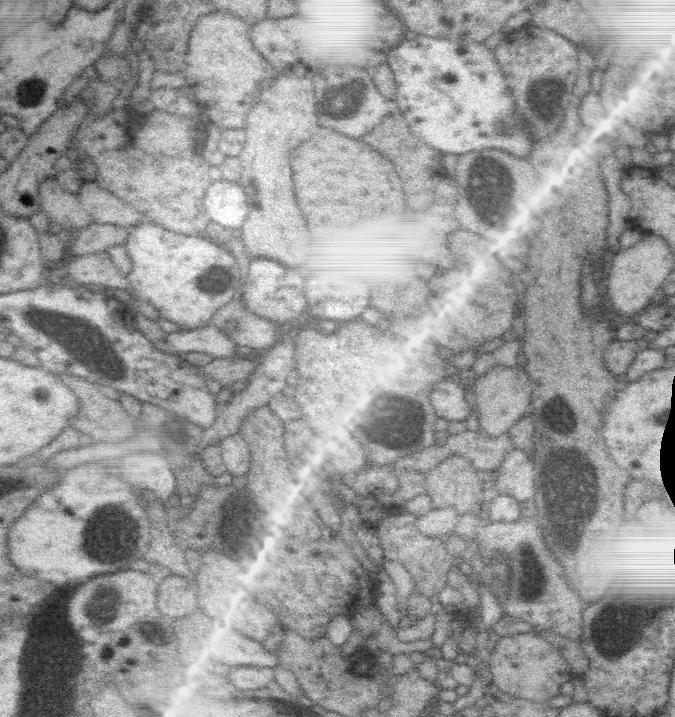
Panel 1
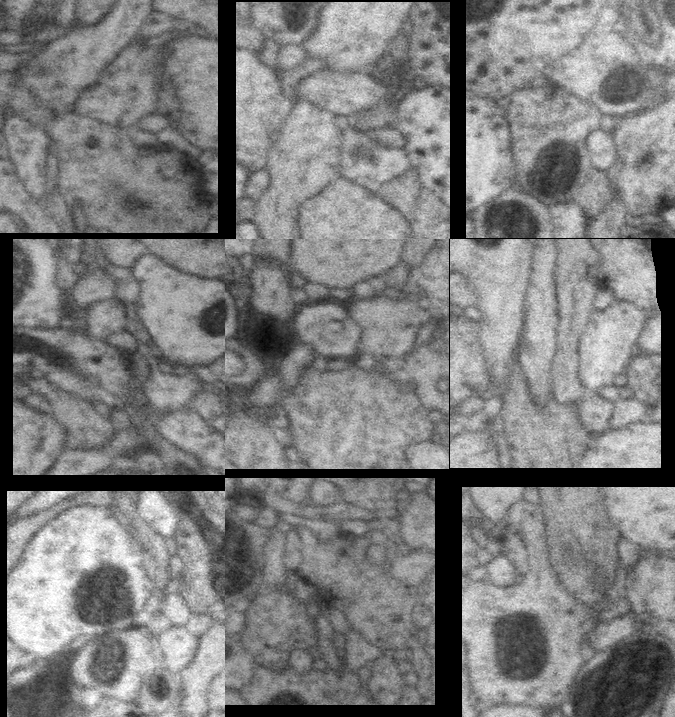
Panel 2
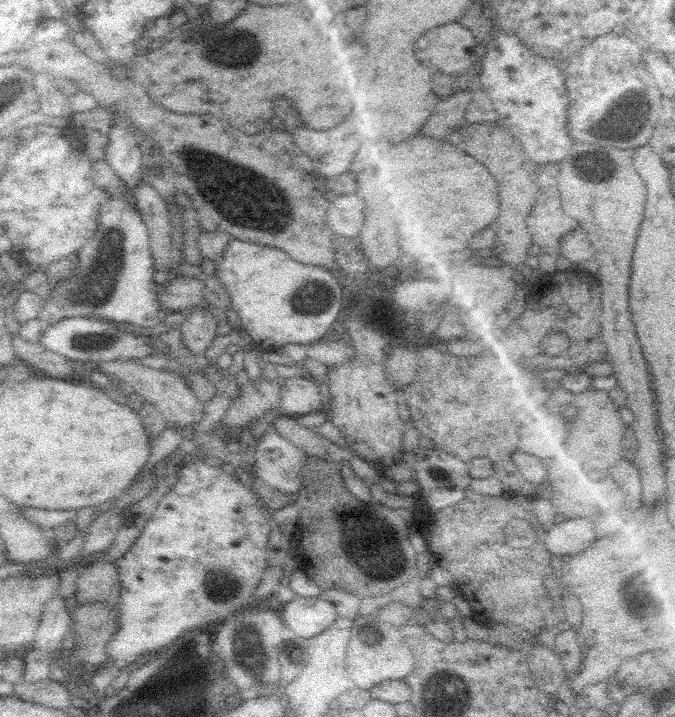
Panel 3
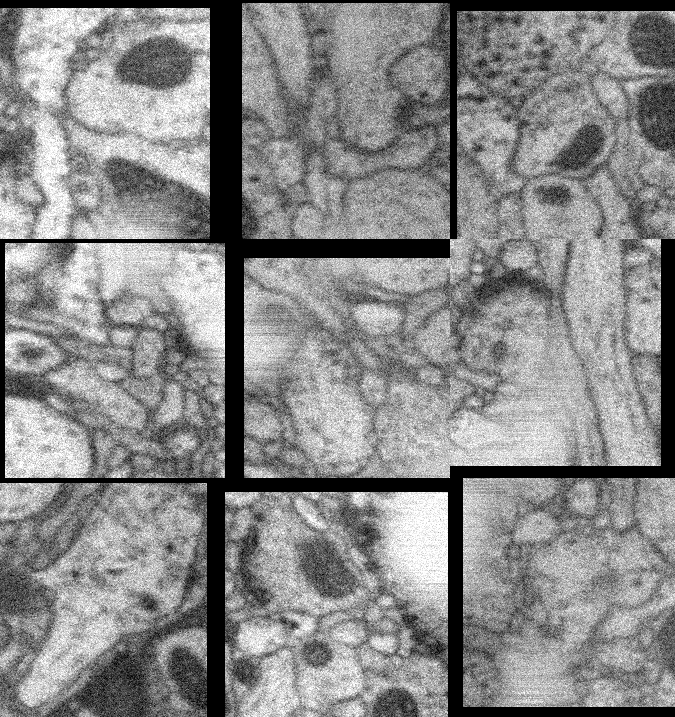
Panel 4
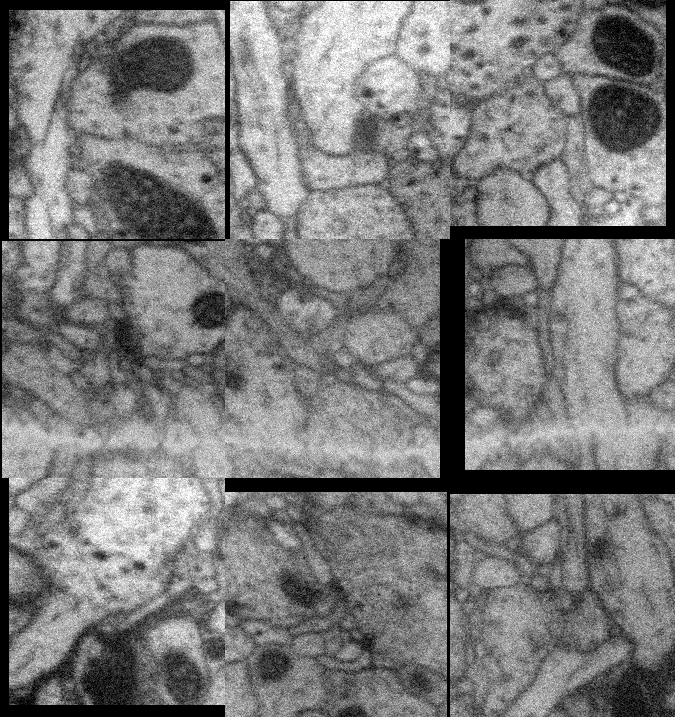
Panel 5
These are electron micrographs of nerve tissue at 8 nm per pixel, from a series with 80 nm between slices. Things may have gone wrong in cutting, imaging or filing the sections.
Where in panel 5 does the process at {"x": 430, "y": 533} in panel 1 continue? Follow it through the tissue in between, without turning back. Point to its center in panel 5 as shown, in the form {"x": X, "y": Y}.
{"x": 492, "y": 573}

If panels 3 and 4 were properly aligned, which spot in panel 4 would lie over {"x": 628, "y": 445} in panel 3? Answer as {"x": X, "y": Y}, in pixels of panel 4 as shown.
{"x": 572, "y": 450}

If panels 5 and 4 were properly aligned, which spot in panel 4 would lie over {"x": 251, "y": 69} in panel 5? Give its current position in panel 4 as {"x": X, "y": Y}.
{"x": 286, "y": 64}

